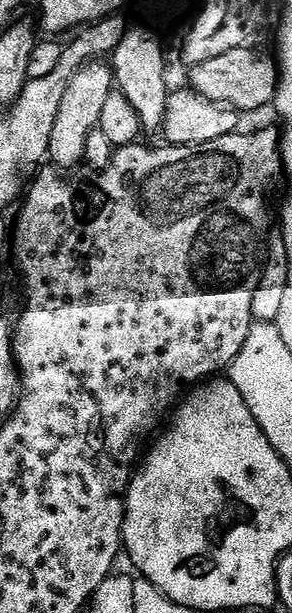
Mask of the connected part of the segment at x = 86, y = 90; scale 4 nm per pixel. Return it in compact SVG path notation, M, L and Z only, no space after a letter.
M106 62L87 63L72 77L69 89L65 89L61 97L61 109L57 109L57 121L53 121L53 137L49 137L49 159L50 162L56 163L54 164L56 168L75 167L78 163L84 162L88 140L99 126L101 109L105 109L105 101L112 98L113 72Z

